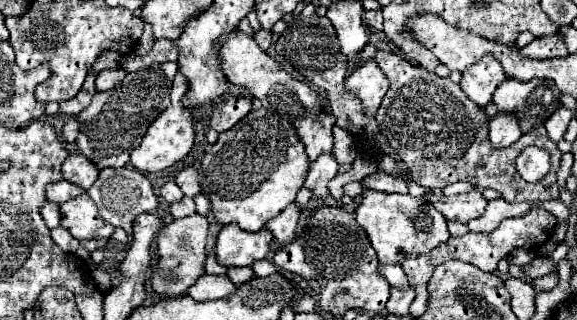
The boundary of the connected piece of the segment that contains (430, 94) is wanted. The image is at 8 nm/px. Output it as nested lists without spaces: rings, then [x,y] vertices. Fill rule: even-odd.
[[[377,49],[373,59],[391,81],[391,87],[375,115],[379,131],[383,131],[391,149],[395,149],[401,161],[409,167],[411,179],[417,181],[421,187],[443,189],[445,185],[451,185],[455,181],[469,181],[477,189],[497,189],[509,203],[559,197],[555,173],[561,163],[561,151],[547,137],[543,125],[535,127],[527,135],[521,135],[521,139],[507,149],[491,149],[491,143],[487,139],[489,121],[483,109],[479,109],[461,91],[459,85],[455,85],[451,79],[437,77],[435,73],[407,63],[393,51]],[[529,145],[541,147],[551,155],[551,171],[537,183],[527,183],[515,167],[515,157],[519,157],[519,153]]]

